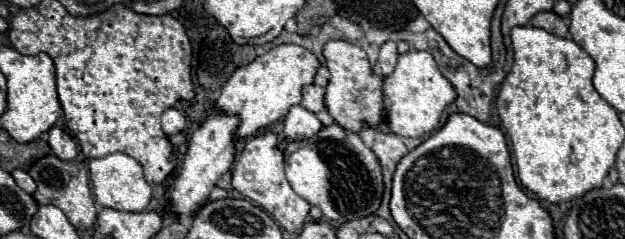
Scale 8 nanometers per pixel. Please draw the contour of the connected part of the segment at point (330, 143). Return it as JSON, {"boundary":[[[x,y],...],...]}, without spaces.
{"boundary":[[[338,125],[320,129],[308,141],[288,143],[284,149],[284,171],[292,189],[310,205],[316,205],[330,221],[362,219],[380,207],[384,183],[376,155],[356,133],[348,133]]]}

